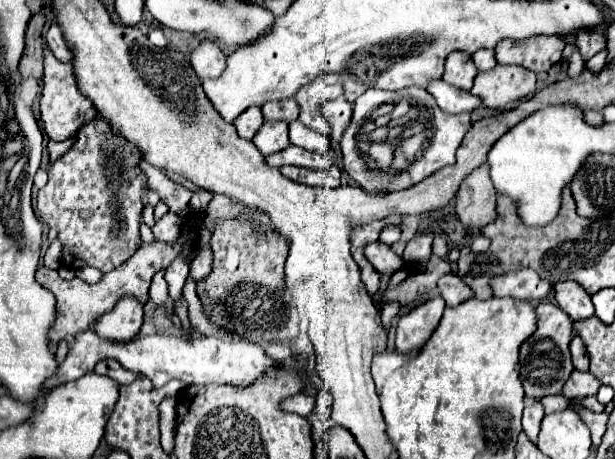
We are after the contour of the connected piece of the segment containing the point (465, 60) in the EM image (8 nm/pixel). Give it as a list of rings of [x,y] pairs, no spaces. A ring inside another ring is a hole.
[[[451,52],[451,56],[447,56],[445,60],[445,72],[443,72],[443,80],[455,88],[461,90],[469,90],[473,86],[473,80],[477,76],[477,68],[471,60],[469,54],[465,52]]]

